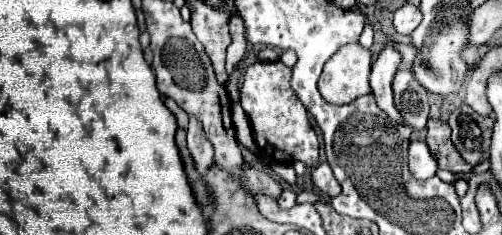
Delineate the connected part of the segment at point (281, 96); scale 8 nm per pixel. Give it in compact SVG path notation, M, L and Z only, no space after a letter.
M281 60L275 62L255 62L245 68L243 86L241 86L241 106L249 116L253 126L255 142L265 150L265 156L273 162L293 164L301 160L305 166L313 168L319 156L319 140L313 130L305 106L299 102L295 90L291 90L291 68Z

